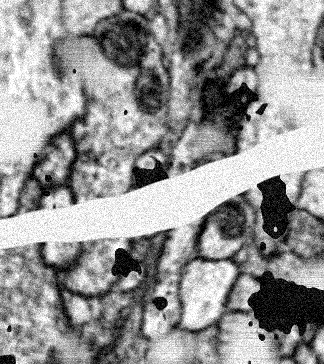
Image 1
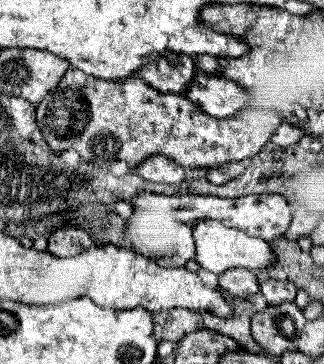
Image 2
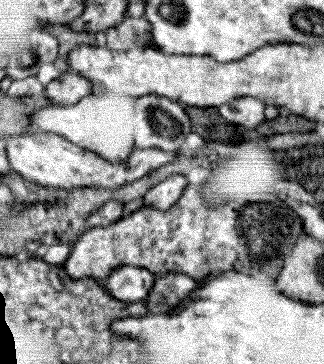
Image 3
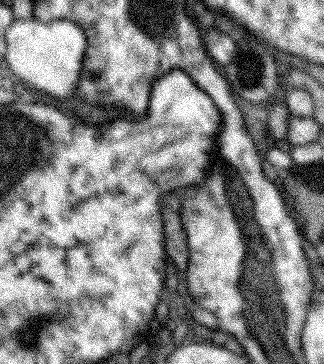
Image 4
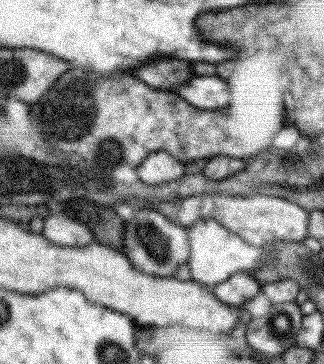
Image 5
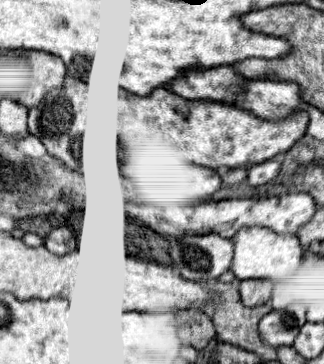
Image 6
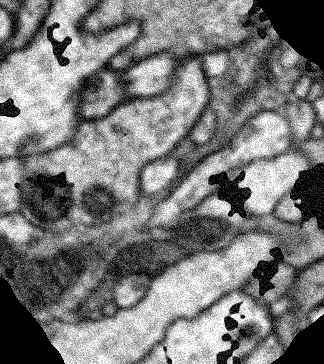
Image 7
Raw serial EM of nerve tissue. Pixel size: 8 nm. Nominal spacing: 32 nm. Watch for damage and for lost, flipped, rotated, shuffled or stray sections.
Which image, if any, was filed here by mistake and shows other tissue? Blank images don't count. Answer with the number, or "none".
4

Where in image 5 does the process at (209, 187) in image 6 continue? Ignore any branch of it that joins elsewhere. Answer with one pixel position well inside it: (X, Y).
(158, 168)

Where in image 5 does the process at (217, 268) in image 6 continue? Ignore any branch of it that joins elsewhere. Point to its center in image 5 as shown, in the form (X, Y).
(153, 244)

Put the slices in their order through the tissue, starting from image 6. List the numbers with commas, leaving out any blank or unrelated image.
6, 1, 7, 2, 3, 5

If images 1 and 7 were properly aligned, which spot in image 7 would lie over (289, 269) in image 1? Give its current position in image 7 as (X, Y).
(295, 250)

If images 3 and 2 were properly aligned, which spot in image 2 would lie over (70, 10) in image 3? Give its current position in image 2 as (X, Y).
(232, 359)

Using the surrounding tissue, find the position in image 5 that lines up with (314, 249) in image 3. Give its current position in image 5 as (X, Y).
(24, 91)

